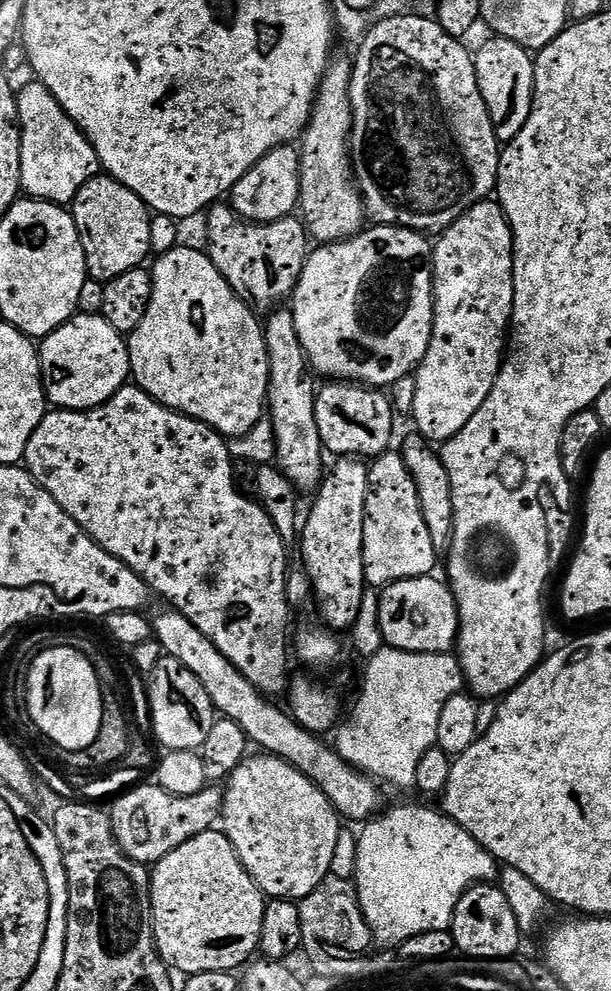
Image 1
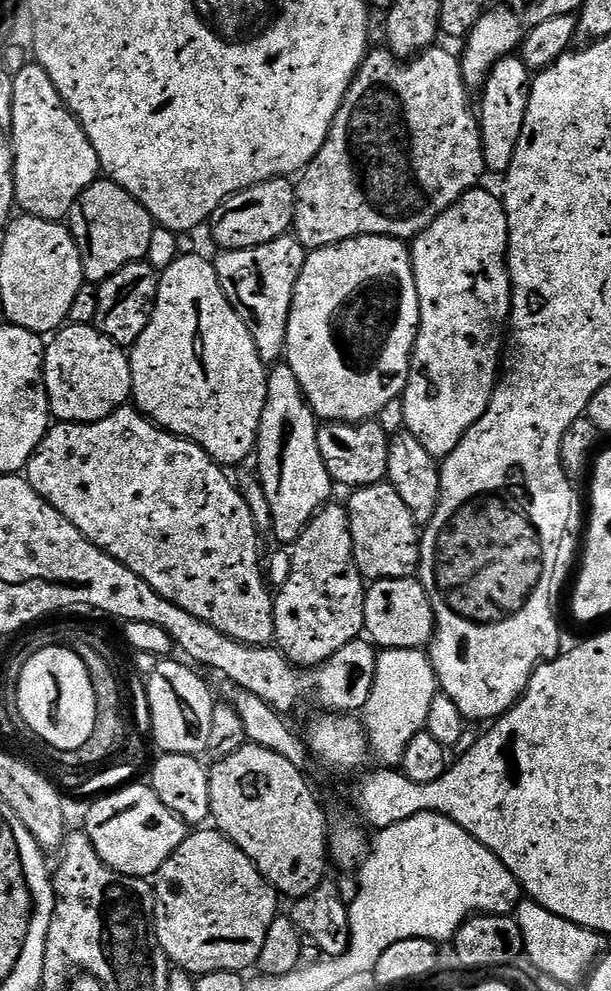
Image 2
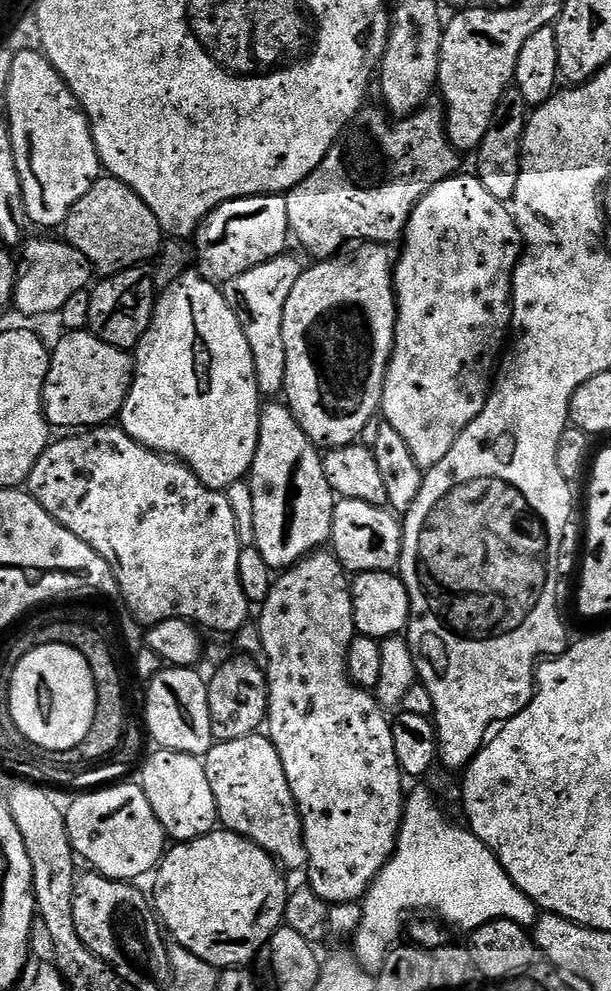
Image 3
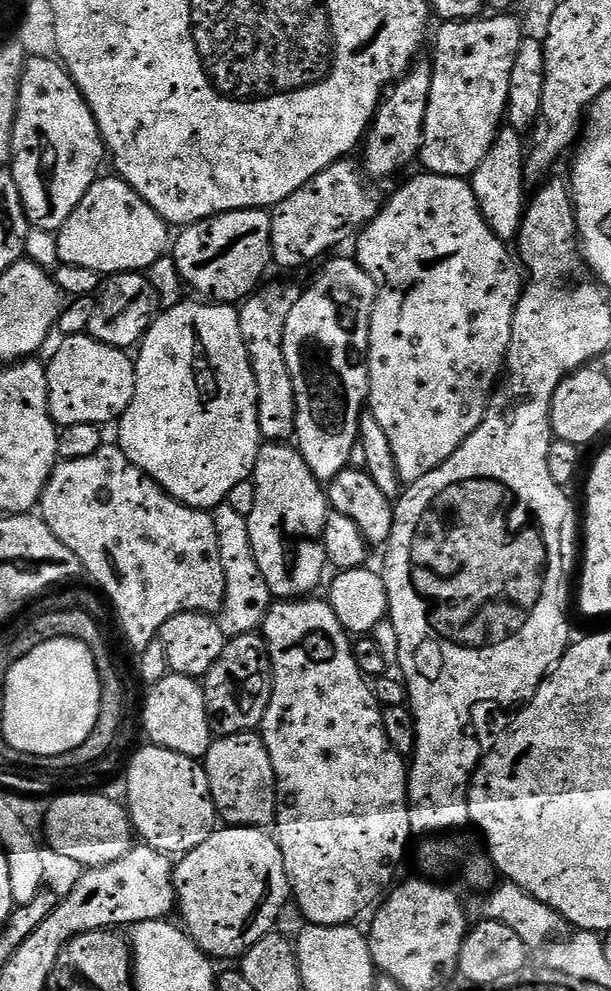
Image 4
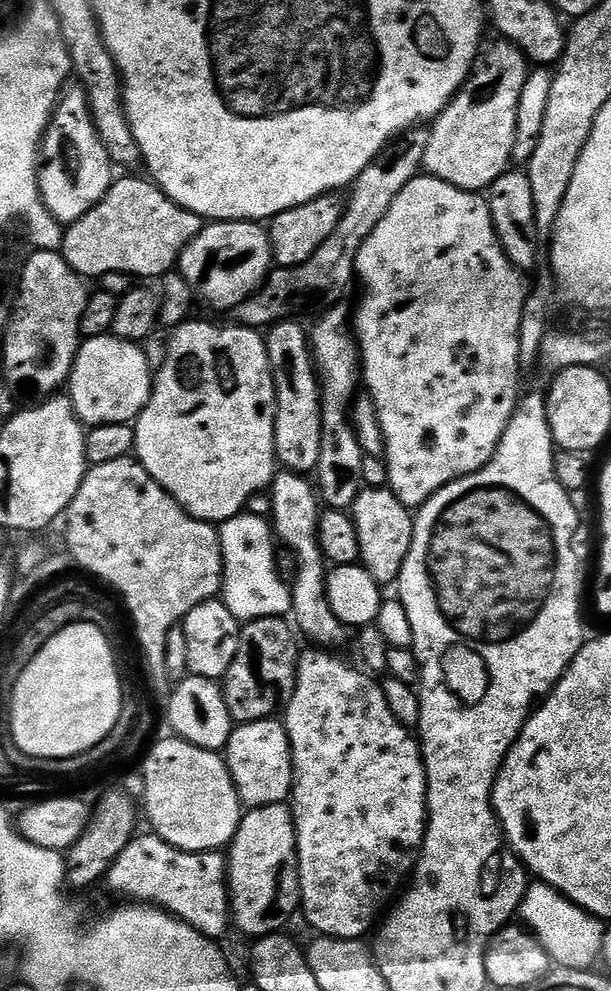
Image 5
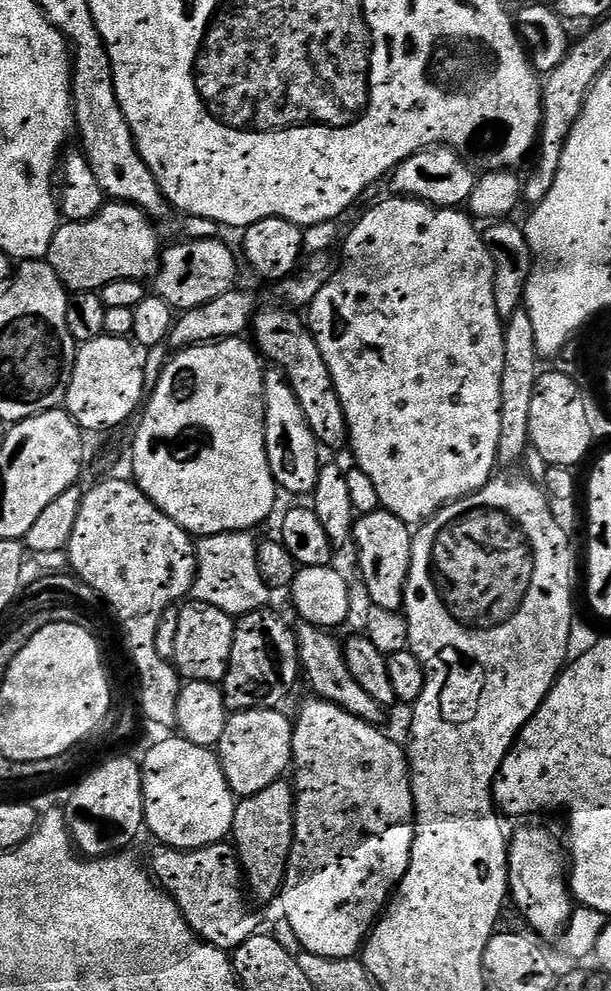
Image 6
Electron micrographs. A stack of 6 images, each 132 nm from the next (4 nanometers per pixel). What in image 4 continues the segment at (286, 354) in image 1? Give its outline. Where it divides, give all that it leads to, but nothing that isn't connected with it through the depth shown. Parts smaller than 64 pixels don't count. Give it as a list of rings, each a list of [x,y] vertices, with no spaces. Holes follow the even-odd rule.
[[[266,442],[255,460],[254,502],[247,513],[251,557],[268,591],[278,600],[311,595],[328,566],[323,536],[330,511],[321,481],[306,465],[299,449],[282,442]]]

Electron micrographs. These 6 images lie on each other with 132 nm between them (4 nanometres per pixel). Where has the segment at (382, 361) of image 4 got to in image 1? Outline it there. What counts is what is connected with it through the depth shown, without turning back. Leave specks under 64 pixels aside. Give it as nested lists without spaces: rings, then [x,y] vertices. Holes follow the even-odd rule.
[[[491,199],[481,200],[473,208],[465,210],[449,228],[439,233],[432,249],[432,297],[434,298],[434,322],[432,323],[432,337],[430,346],[426,350],[426,358],[422,358],[419,368],[414,373],[416,389],[412,392],[412,416],[416,419],[415,431],[426,437],[433,445],[443,445],[445,440],[454,438],[478,414],[482,402],[490,398],[490,390],[494,390],[494,382],[500,373],[500,366],[506,355],[506,341],[510,336],[510,325],[512,323],[512,307],[514,306],[514,258],[512,257],[512,228],[508,224],[506,214],[500,209],[499,203]]]

